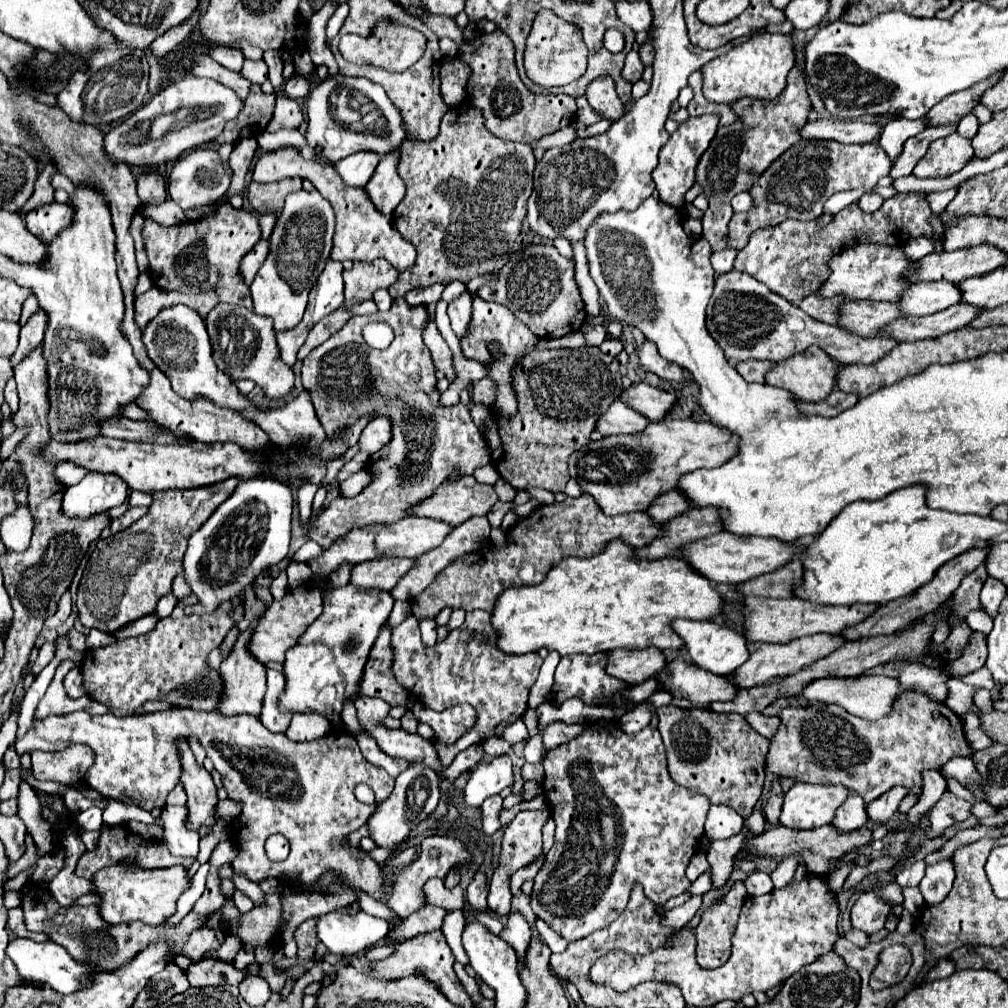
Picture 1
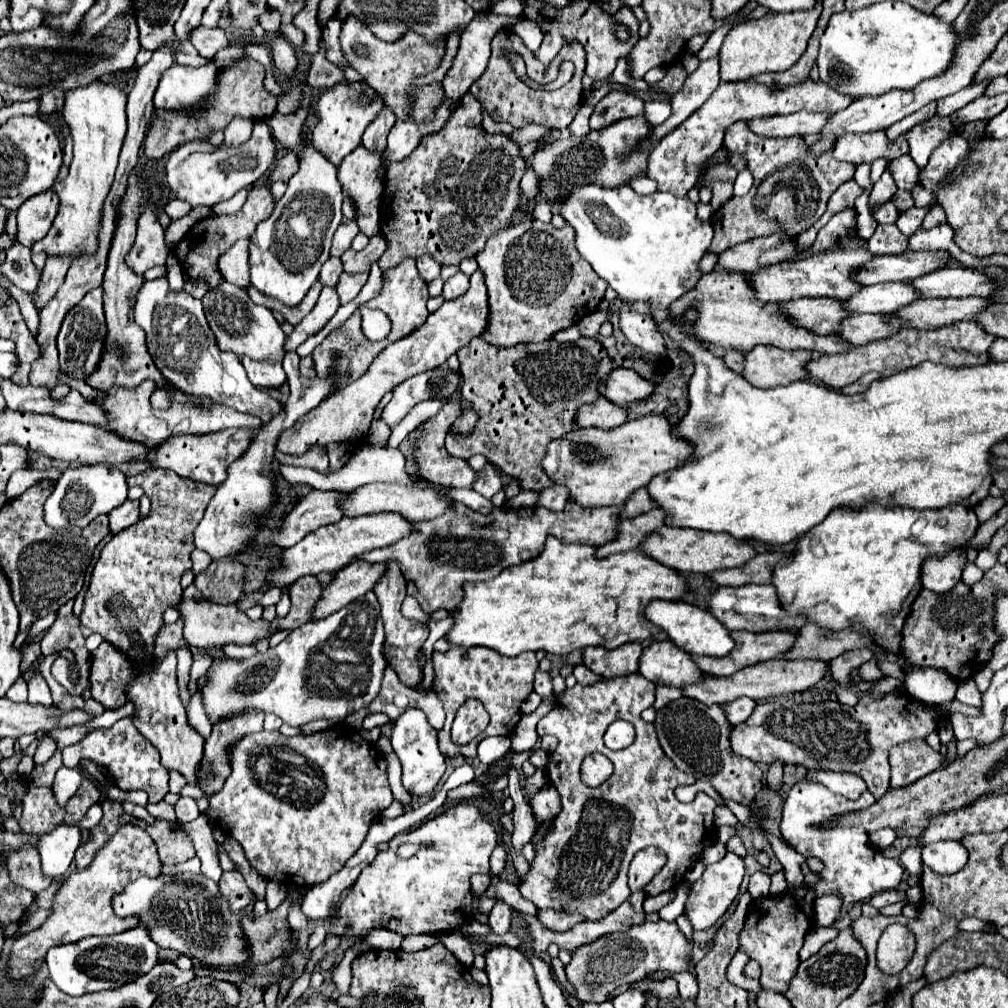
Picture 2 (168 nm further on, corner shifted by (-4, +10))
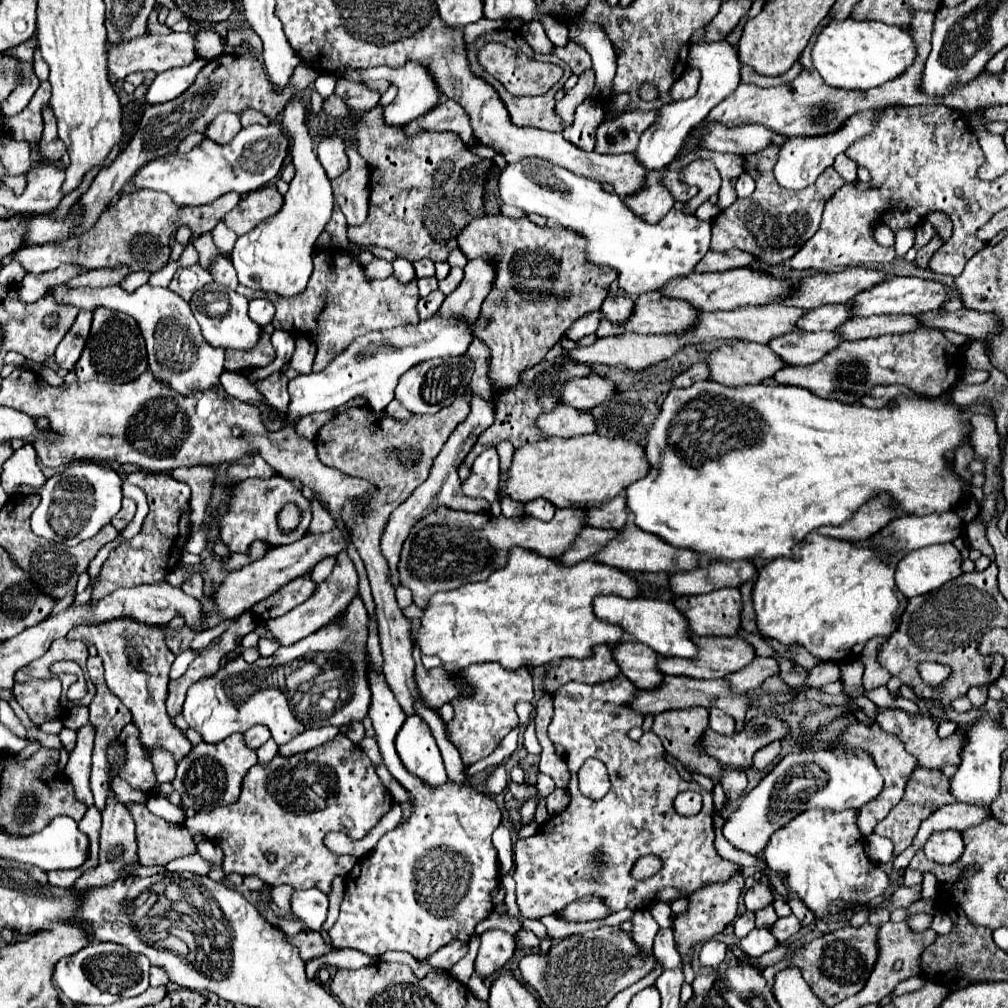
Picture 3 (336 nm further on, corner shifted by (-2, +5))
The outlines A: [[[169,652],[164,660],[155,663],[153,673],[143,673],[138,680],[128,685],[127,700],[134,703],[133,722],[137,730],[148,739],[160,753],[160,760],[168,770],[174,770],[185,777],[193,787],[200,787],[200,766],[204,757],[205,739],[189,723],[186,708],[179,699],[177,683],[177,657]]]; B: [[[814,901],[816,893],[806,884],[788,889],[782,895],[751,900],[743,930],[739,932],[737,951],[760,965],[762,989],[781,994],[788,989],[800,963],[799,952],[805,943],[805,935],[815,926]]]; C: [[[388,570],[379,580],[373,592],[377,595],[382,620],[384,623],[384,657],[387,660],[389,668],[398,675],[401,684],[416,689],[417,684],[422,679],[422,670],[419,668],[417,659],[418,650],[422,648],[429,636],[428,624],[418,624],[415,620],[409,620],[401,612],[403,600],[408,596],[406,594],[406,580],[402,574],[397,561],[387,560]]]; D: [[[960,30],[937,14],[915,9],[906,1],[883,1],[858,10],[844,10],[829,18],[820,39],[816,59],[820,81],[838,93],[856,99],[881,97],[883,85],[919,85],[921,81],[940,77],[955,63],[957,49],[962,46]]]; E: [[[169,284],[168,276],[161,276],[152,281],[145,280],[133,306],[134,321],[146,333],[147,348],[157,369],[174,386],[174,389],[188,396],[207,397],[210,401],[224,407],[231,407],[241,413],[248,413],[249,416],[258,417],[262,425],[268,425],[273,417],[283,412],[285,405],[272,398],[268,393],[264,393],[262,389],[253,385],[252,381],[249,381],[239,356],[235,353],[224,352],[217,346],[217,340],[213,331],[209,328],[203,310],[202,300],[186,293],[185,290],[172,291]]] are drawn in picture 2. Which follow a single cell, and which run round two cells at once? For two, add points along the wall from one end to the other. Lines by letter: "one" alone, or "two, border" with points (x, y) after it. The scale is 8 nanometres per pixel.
A: one
B: one
C: one
D: one
E: one

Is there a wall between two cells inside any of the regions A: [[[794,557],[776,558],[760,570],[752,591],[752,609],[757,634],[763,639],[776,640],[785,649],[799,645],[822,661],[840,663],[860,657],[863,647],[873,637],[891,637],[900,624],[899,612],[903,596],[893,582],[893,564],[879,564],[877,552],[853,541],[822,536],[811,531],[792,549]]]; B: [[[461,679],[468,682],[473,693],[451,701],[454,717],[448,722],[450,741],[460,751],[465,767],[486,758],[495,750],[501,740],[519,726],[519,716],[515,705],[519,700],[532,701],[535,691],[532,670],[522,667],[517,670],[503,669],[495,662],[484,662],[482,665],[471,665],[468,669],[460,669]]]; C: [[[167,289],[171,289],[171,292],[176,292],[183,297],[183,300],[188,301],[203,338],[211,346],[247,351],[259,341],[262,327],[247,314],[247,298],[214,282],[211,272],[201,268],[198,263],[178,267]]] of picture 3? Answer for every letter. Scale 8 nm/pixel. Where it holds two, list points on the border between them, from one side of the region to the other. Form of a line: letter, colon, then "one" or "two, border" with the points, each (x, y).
A: one
B: one
C: two, border (213, 281), (200, 286), (190, 296), (189, 300)

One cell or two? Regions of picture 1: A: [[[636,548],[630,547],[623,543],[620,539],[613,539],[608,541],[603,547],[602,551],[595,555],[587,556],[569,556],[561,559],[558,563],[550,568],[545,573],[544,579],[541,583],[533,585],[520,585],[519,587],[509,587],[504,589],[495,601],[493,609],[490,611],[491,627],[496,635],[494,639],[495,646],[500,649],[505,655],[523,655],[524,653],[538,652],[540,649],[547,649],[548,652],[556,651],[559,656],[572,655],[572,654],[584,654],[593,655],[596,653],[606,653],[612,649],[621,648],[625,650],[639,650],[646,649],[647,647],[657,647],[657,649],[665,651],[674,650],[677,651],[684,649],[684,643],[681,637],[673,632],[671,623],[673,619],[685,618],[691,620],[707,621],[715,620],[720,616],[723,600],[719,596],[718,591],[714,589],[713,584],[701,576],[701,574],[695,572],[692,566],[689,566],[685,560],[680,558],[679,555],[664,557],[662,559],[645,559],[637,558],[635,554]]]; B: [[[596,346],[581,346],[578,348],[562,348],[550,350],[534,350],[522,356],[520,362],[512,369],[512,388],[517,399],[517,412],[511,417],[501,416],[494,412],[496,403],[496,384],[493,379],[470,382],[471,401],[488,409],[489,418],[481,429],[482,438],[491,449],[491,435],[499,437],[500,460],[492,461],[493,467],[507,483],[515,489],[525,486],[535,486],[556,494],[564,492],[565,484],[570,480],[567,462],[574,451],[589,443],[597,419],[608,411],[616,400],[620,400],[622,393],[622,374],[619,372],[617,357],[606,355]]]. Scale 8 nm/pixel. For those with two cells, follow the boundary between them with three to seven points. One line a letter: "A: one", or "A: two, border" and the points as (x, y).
A: one
B: one

